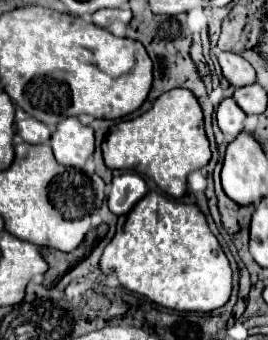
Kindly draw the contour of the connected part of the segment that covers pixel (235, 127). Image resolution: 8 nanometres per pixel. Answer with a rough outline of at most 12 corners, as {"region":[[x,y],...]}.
{"region":[[233,98],[217,108],[221,132],[233,140],[245,130],[245,112]]}

